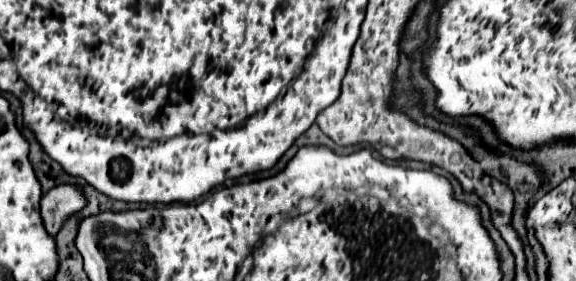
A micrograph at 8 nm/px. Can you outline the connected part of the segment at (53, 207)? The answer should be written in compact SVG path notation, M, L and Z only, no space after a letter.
M59 184L41 198L41 216L49 234L57 234L63 222L87 206L87 196L77 184Z

